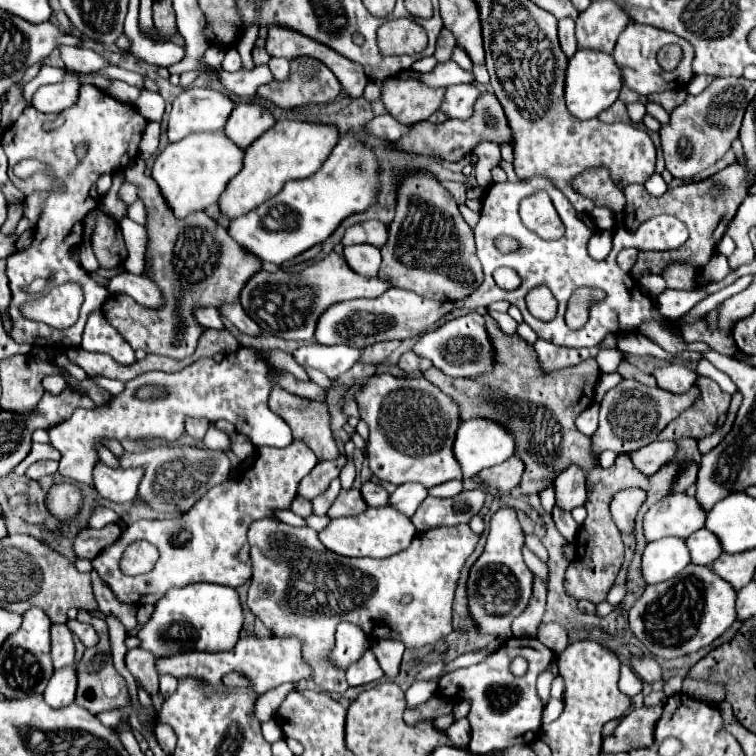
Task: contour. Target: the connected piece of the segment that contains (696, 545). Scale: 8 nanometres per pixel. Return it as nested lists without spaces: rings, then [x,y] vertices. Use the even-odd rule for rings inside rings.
[[[699,529],[699,531],[691,533],[685,539],[685,543],[687,543],[687,549],[691,553],[691,563],[695,563],[695,565],[709,565],[723,551],[717,537],[707,529]]]

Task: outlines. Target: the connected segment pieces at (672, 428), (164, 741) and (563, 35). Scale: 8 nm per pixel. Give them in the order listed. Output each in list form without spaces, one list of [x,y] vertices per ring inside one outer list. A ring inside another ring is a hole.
[[[699,376],[696,384],[699,385],[700,396],[681,417],[673,419],[659,435],[663,439],[675,437],[707,437],[715,431],[715,421],[719,413],[729,409],[731,395],[721,391],[721,387],[710,378]]]
[[[159,723],[159,725],[155,727],[155,733],[157,733],[157,741],[159,741],[159,745],[163,747],[163,751],[165,751],[167,755],[171,755],[173,749],[175,749],[175,743],[177,743],[177,735],[175,735],[173,727],[169,727],[169,725],[165,725],[165,723]]]
[[[573,19],[559,21],[559,43],[561,43],[561,49],[567,57],[575,55],[577,41],[575,41],[575,21]]]

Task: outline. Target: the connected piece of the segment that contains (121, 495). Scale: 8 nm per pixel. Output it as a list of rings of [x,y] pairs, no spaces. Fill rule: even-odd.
[[[103,463],[95,465],[95,487],[103,489],[103,499],[115,503],[129,503],[137,497],[137,485],[143,469],[111,469]]]

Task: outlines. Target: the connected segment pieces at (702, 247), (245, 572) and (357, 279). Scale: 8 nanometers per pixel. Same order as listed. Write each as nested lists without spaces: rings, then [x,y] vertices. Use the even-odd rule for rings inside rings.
[[[717,175],[705,179],[705,181],[699,181],[697,185],[695,183],[687,183],[687,185],[681,185],[681,187],[673,187],[673,189],[667,189],[661,197],[653,197],[645,191],[643,185],[627,185],[625,187],[625,197],[627,197],[627,207],[635,209],[633,215],[635,215],[635,221],[643,223],[651,217],[657,217],[657,215],[673,215],[677,217],[679,221],[683,221],[689,229],[689,239],[685,241],[685,245],[681,245],[679,249],[673,249],[673,251],[651,251],[651,253],[639,253],[639,259],[637,263],[633,265],[631,269],[631,277],[633,279],[641,279],[643,273],[653,273],[653,275],[661,275],[669,263],[693,263],[695,267],[703,267],[709,257],[715,253],[715,247],[719,243],[719,239],[723,237],[729,221],[733,219],[733,215],[737,213],[737,207],[741,205],[741,201],[747,197],[747,189],[749,187],[717,187]]]
[[[293,439],[285,449],[259,447],[257,461],[247,467],[237,481],[223,481],[209,489],[187,513],[177,519],[151,519],[135,521],[123,535],[93,559],[93,569],[109,585],[115,597],[125,605],[155,605],[167,589],[185,587],[191,583],[217,583],[239,587],[251,577],[247,529],[261,517],[271,517],[271,509],[289,509],[297,495],[299,481],[317,465],[317,457],[303,443]],[[133,541],[149,541],[159,549],[155,569],[145,575],[129,577],[119,569],[123,551]]]
[[[329,253],[325,259],[305,267],[299,273],[267,273],[257,271],[241,289],[241,299],[253,299],[253,301],[241,301],[245,313],[261,325],[265,333],[295,339],[295,341],[311,341],[317,317],[333,303],[347,301],[347,299],[359,299],[359,297],[379,297],[383,291],[387,291],[391,285],[381,279],[367,279],[349,269],[343,257],[337,253]]]

